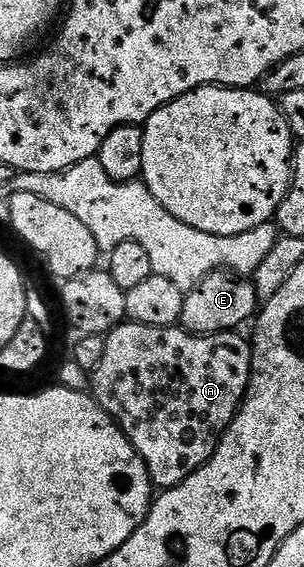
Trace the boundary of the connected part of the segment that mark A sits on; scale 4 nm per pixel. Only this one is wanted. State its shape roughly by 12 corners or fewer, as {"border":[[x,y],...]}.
{"border":[[123,322],[92,395],[155,489],[212,458],[246,399],[237,331]]}

